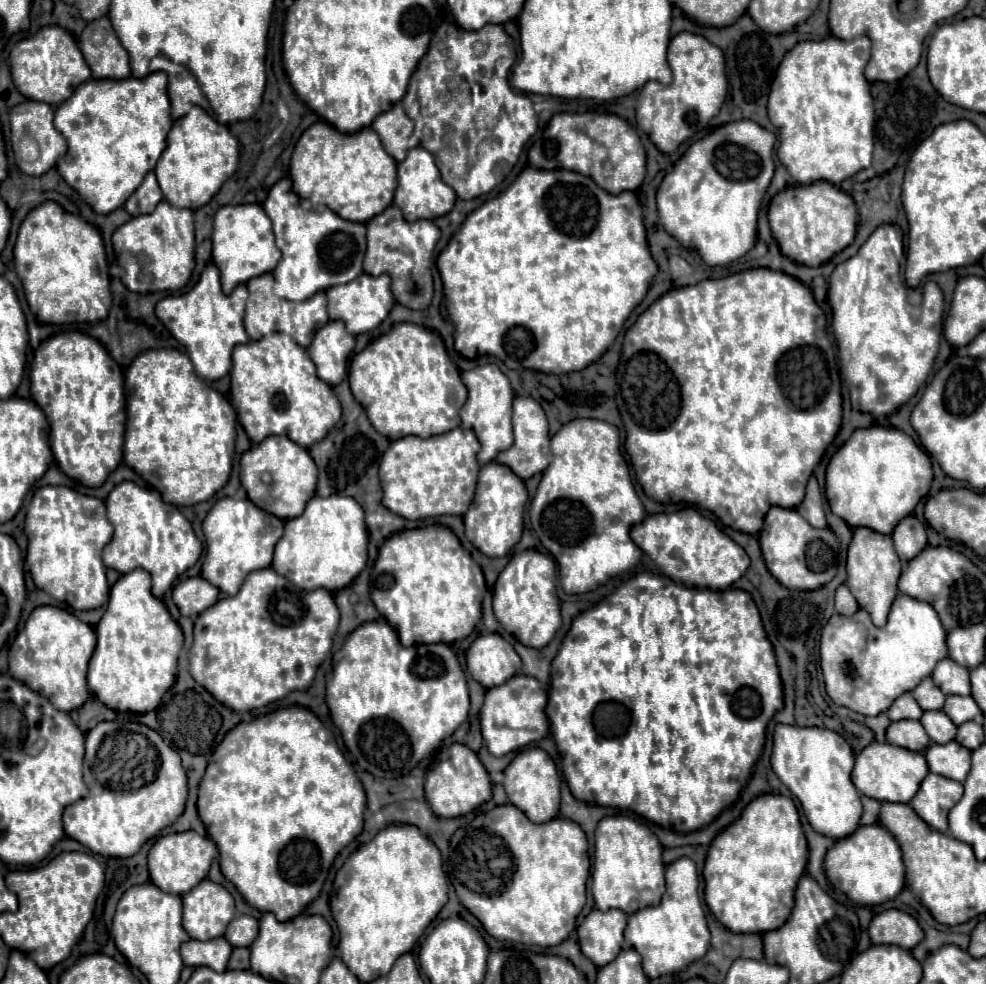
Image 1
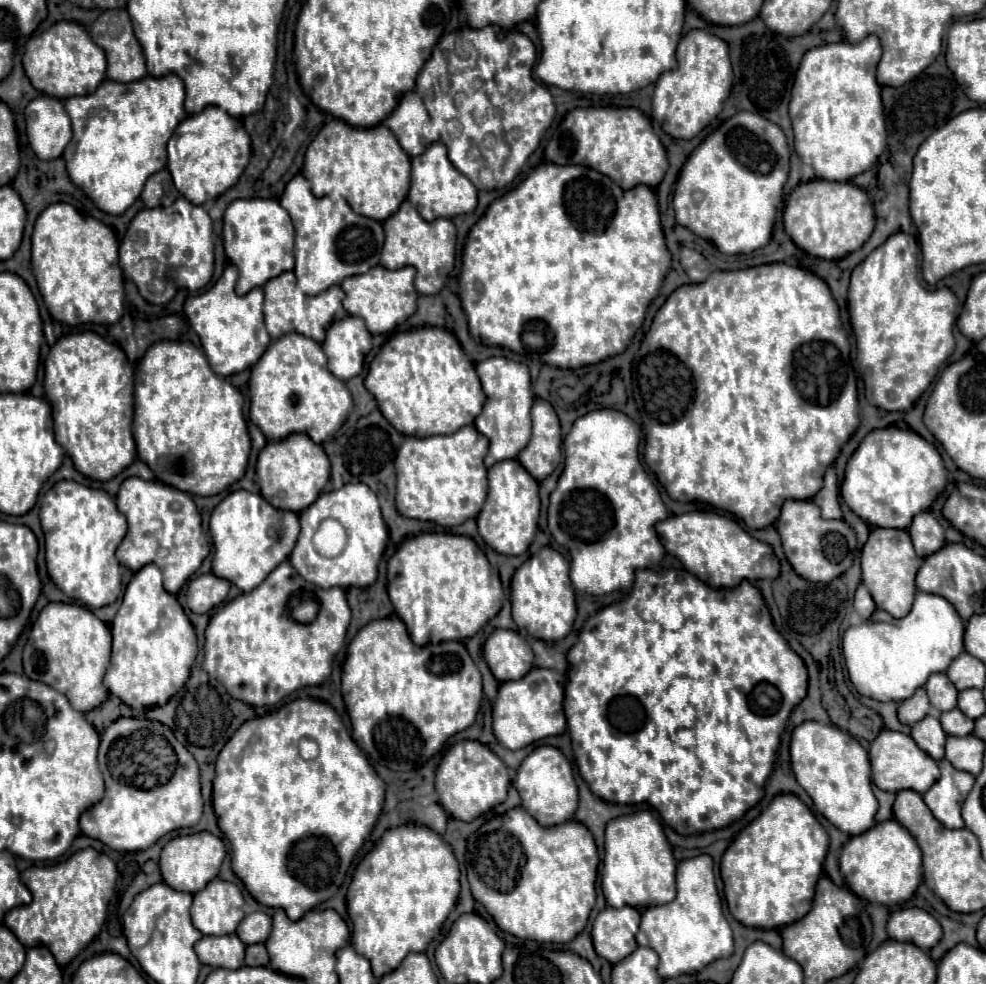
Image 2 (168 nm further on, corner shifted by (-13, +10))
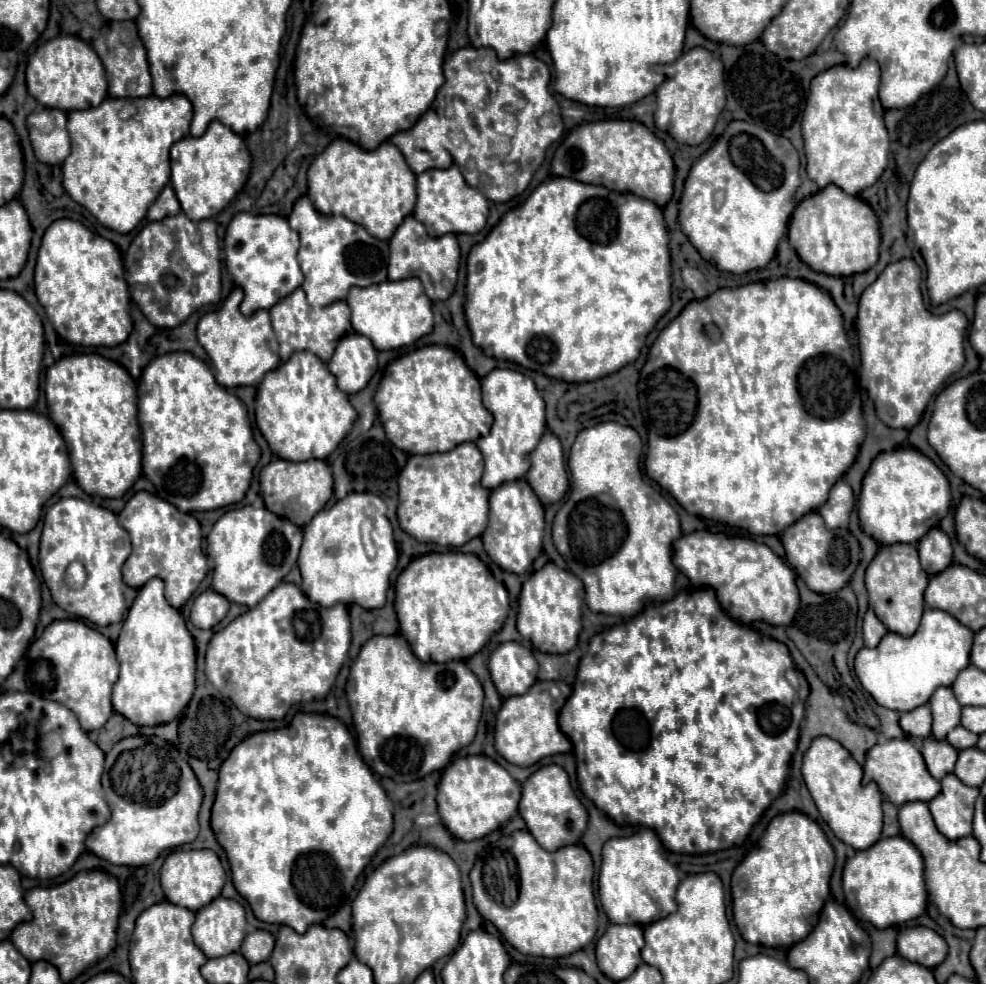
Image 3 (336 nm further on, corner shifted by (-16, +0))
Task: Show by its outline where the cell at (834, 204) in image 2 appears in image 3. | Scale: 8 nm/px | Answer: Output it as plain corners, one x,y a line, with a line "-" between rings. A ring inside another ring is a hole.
828,185
798,203
790,219
788,239
798,257
814,271
848,277
870,269
878,261
880,225
876,213
866,201
836,189
836,185

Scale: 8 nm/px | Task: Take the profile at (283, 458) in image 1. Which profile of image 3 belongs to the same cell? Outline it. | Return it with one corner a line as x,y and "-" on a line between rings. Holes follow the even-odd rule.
276,457
260,473
260,491
266,503
266,509
302,527
332,497
332,473
326,461
320,461
320,459
308,459
308,461
294,463
294,461

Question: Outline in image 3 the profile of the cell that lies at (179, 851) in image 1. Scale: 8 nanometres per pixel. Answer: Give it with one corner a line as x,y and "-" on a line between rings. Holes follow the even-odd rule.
192,849
192,851
174,851
166,857
162,869
160,869
160,883
164,889
164,895
174,905
184,905
186,909
198,911
208,901
216,899
224,887
226,871
222,867
220,857
212,849

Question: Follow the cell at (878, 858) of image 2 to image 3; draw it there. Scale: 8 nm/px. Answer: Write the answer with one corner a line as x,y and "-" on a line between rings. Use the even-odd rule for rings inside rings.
902,835
882,837
872,847
856,851
856,855
844,865
842,883
846,903
854,917
870,921
878,929
912,921
926,911
924,861
920,851

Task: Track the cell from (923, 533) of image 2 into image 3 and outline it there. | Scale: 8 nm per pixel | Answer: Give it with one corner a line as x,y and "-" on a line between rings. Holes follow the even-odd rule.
938,527
930,529
918,541
918,553
920,553
920,563
924,565
924,571
928,575
940,573
940,569
946,569
952,563
952,545
950,545
950,539

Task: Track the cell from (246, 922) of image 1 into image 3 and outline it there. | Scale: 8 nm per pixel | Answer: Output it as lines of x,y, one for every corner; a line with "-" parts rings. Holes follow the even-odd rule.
256,929
246,935
240,953
244,953
248,963
254,965
254,963
266,961
270,957
272,949
274,949
274,937
264,929

